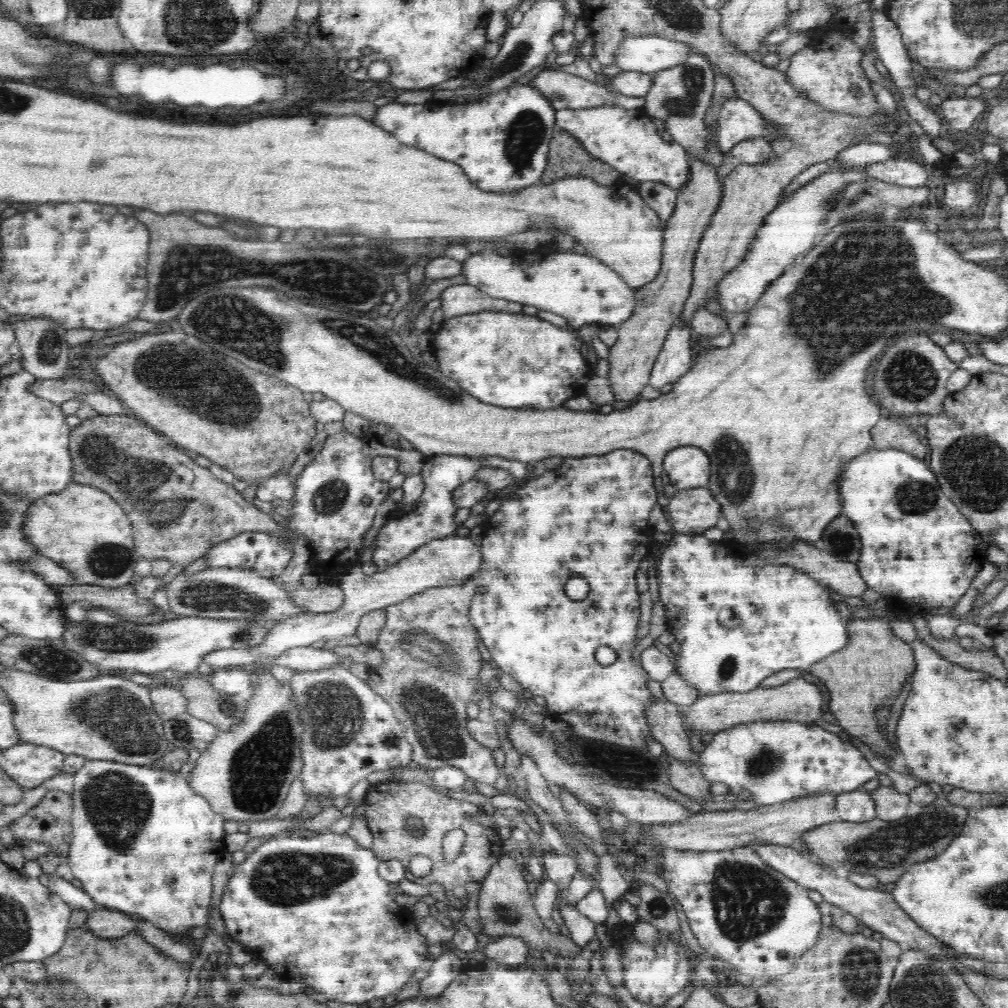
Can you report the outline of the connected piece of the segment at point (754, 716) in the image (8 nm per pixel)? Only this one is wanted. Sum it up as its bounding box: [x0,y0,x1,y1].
[680,677,824,734]

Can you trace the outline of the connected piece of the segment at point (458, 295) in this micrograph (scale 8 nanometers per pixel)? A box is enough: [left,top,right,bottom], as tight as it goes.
[439,284,524,322]

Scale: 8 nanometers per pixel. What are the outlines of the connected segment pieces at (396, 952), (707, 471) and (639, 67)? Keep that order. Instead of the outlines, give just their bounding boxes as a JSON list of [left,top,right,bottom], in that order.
[[219,832,432,1004],[663,445,711,490],[616,35,692,73]]

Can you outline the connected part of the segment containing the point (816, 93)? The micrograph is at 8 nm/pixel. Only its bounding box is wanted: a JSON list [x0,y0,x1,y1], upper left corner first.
[785,31,884,118]

